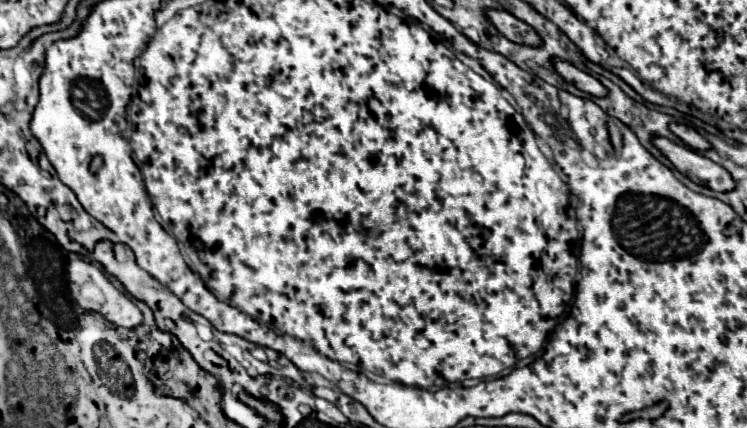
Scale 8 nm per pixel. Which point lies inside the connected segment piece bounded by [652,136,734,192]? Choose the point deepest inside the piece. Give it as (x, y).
(698, 168)

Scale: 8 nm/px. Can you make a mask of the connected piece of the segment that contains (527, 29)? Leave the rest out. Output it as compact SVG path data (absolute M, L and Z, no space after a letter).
M492 8L486 12L486 18L508 40L518 42L518 44L528 44L528 46L540 46L540 36L536 34L536 30L532 26L524 24L522 20L514 18L510 12Z

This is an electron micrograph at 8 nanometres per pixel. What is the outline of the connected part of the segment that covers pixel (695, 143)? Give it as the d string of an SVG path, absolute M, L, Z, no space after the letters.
M670 122L670 130L672 130L686 146L690 146L690 148L694 148L694 150L708 150L708 148L710 148L710 144L708 144L696 130L692 130L692 128L684 126L684 124Z

